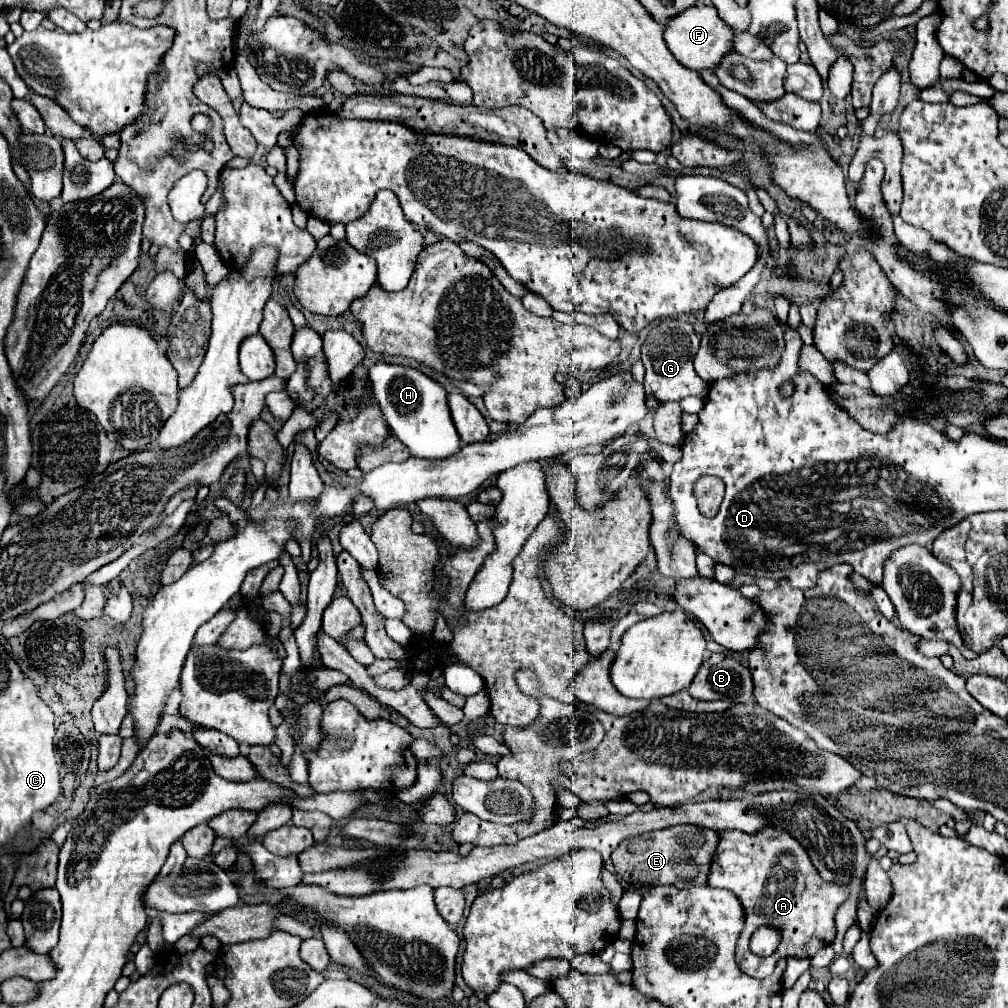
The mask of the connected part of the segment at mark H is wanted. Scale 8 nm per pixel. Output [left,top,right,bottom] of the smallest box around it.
[369,363,461,461]

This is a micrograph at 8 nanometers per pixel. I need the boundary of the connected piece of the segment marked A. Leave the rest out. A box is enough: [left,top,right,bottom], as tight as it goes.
[709,829,845,979]

